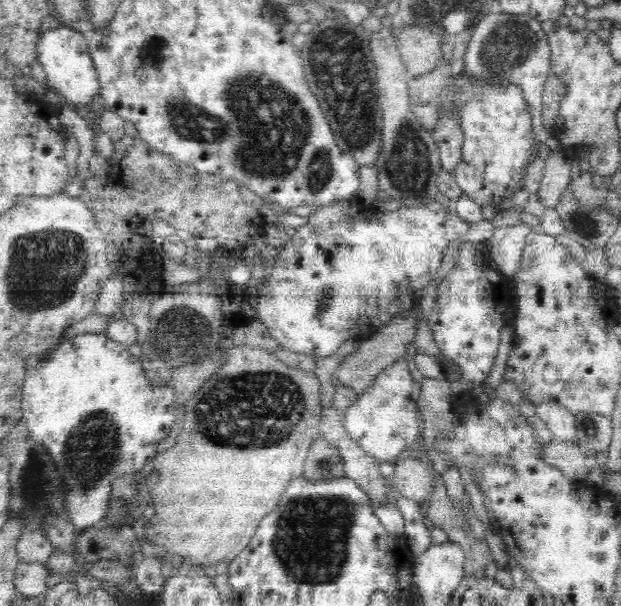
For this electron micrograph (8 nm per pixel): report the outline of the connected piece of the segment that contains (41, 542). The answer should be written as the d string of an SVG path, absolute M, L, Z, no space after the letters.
M41 530L23 531L16 543L20 563L43 564L49 560L56 549Z

